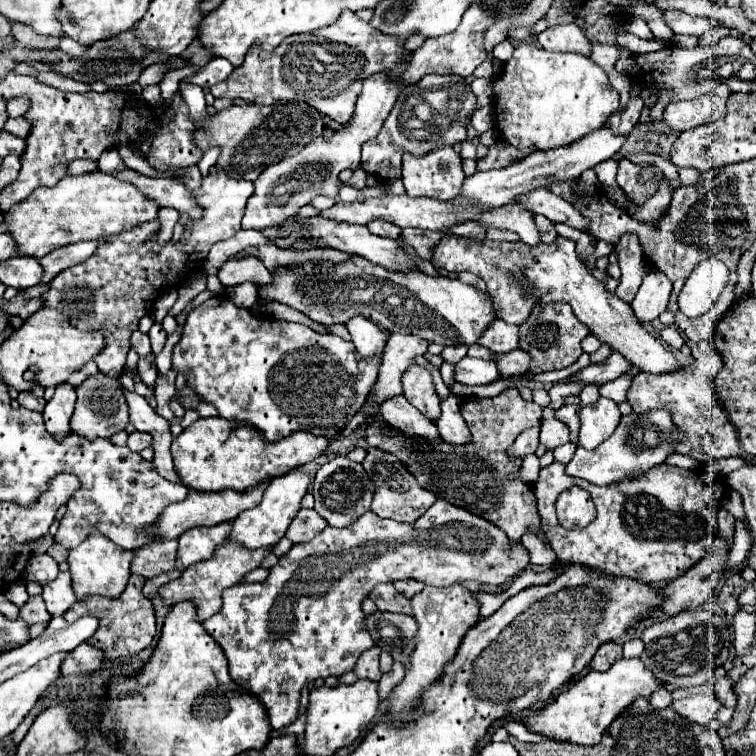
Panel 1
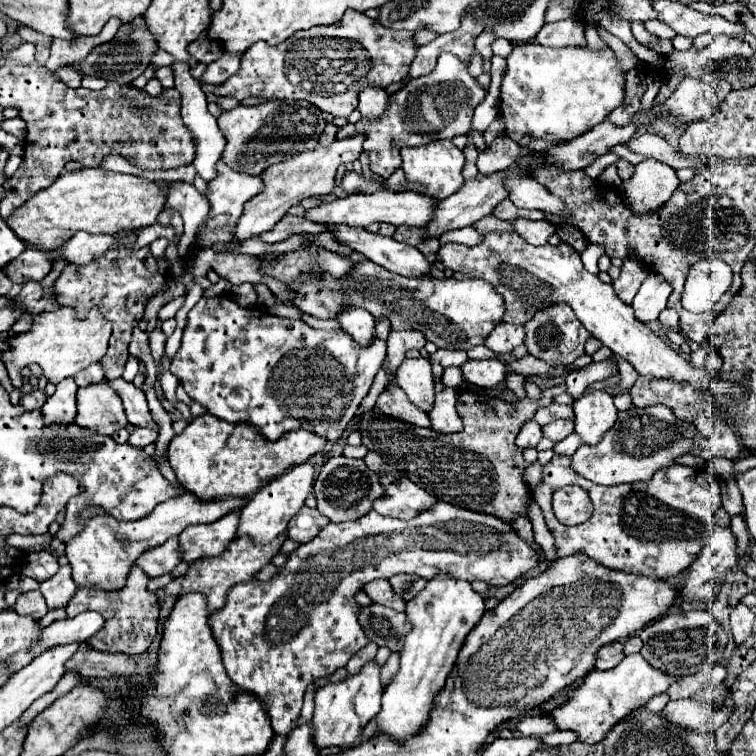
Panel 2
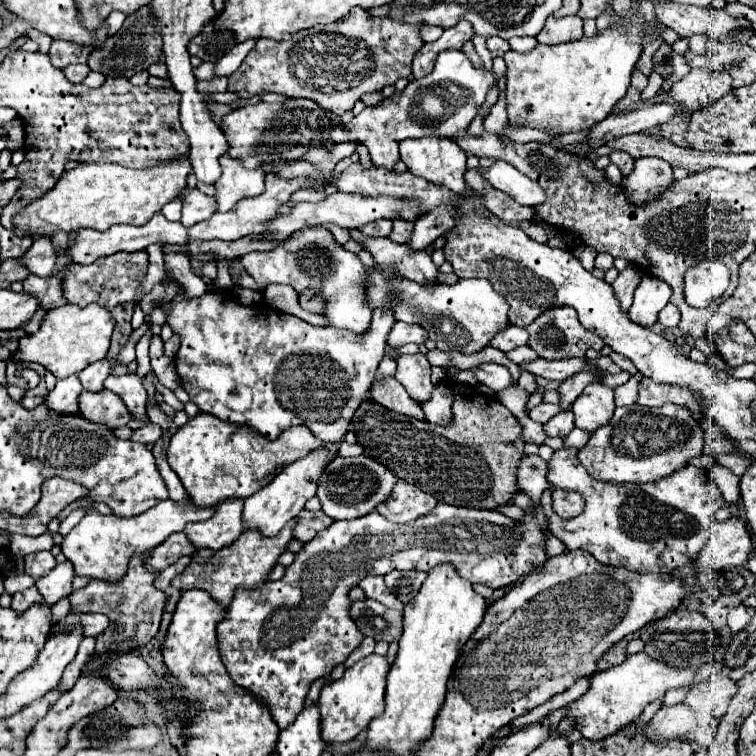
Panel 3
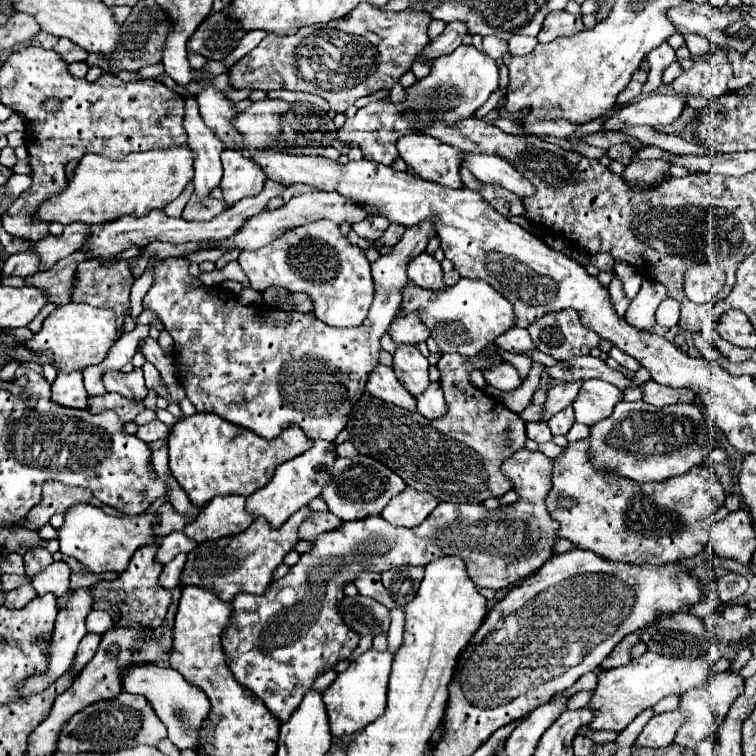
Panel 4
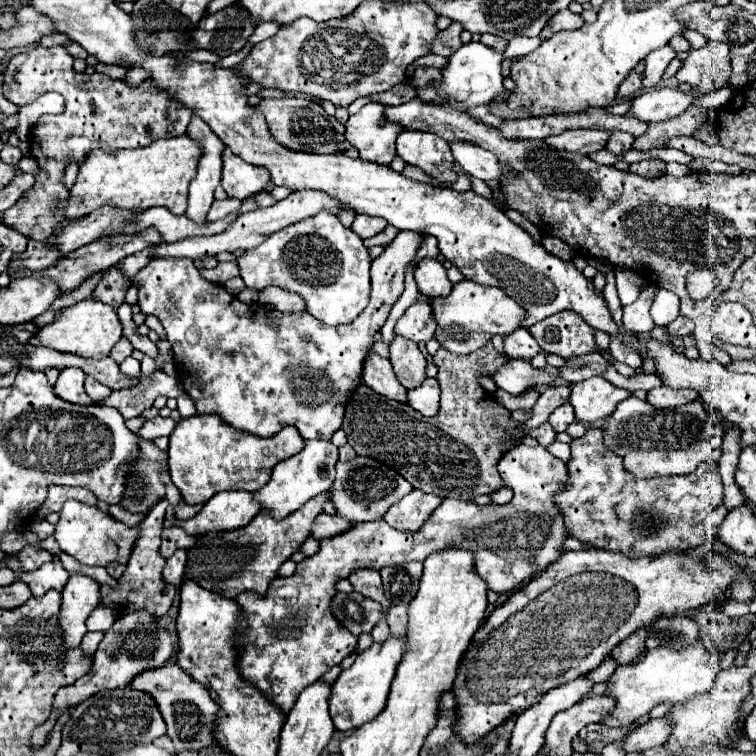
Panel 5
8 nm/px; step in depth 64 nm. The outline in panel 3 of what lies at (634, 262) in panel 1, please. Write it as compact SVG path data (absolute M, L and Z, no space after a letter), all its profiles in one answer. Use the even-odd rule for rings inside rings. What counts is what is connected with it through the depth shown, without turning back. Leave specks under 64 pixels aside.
M632 266L626 268L624 272L620 272L618 278L612 282L614 296L620 300L622 312L628 312L628 308L632 306L632 294L634 294L634 288L638 286L638 282L640 282L640 274Z

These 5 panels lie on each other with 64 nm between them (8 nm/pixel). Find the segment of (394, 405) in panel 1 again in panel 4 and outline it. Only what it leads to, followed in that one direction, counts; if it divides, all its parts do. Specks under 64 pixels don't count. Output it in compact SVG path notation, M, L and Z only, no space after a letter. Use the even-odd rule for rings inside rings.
M376 364L376 368L368 374L368 382L366 382L366 390L380 398L380 400L388 400L400 408L408 408L408 410L416 410L416 400L412 394L406 392L406 388L396 380L396 374L392 372L390 366L384 364Z

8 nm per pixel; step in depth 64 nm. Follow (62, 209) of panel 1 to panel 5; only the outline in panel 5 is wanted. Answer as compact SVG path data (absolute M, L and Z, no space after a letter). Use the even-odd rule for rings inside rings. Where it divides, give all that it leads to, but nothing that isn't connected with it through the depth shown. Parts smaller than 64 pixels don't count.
M188 134L156 138L150 146L136 150L104 152L92 150L88 158L80 164L78 178L70 190L70 200L66 202L66 218L88 216L102 204L112 204L120 208L152 208L166 206L174 214L184 214L188 184L196 176L198 160L202 158L202 146Z

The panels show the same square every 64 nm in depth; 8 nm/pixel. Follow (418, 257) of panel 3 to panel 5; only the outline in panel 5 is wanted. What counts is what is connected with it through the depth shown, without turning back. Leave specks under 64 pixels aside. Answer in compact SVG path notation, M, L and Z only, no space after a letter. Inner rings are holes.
M424 258L416 264L414 278L420 288L420 294L430 300L448 296L454 286L446 276L446 268L438 260L430 260L430 258Z

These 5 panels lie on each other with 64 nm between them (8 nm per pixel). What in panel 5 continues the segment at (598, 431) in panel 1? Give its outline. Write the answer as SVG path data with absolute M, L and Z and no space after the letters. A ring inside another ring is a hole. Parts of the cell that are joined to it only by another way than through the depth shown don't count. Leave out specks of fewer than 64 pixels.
M602 376L576 382L570 388L572 388L572 394L568 400L574 406L576 420L580 422L596 422L604 416L610 416L618 406L618 402L630 396L628 390L622 390L610 384Z

